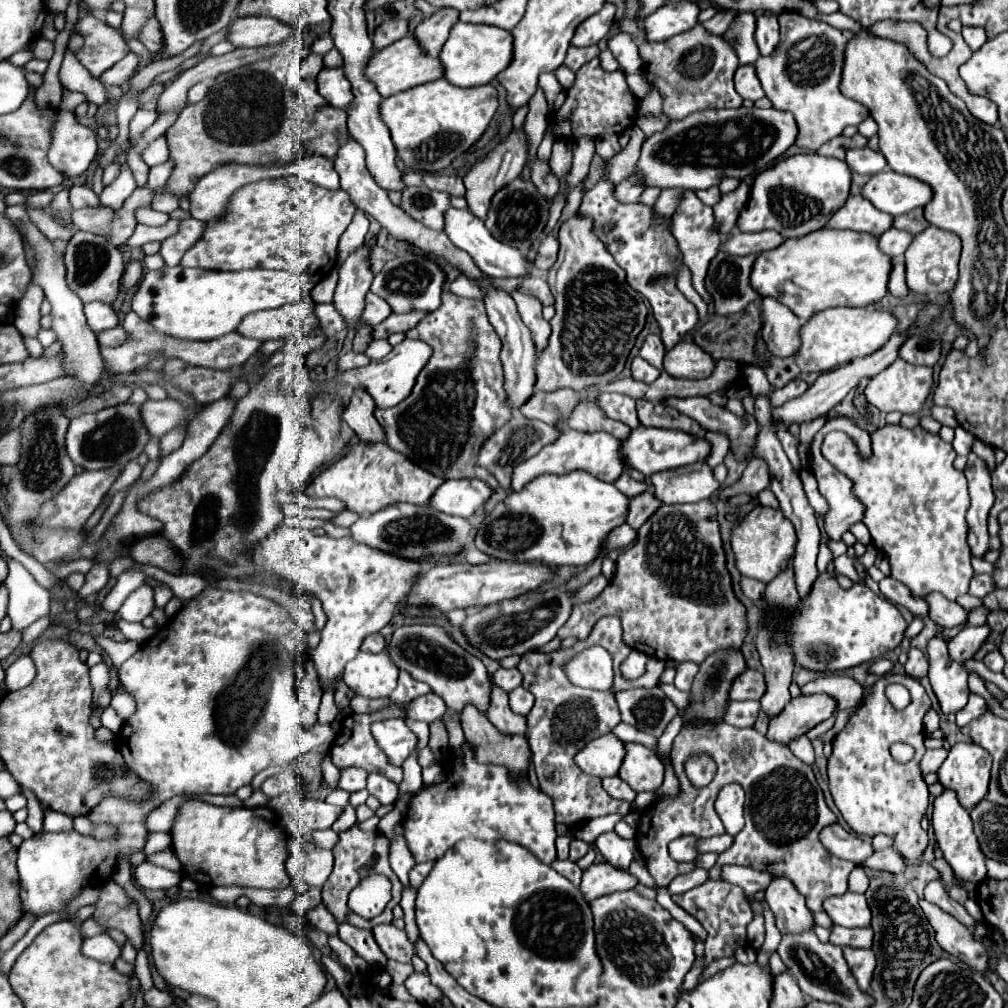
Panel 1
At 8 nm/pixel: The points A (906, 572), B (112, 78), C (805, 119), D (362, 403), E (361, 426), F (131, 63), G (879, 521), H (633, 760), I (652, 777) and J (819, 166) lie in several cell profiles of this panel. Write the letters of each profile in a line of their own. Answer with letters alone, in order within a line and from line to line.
A G
B F
C
D E
H I
J

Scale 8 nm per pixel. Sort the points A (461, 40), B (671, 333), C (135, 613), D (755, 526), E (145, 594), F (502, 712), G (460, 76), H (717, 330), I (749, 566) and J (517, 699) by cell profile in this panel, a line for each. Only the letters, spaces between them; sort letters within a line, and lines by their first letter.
A G
B
C E
D I
F
H
J

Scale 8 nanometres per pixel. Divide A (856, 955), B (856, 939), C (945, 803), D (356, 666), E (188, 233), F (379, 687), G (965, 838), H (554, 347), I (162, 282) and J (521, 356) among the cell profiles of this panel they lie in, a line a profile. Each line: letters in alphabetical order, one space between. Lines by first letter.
A
B
C G
D F
E
H
I
J

